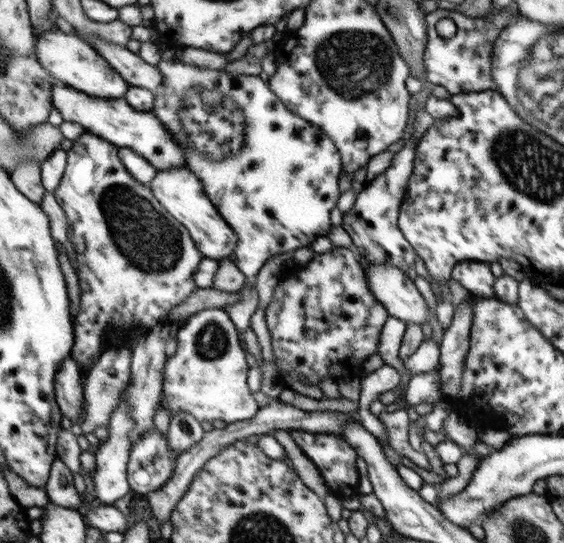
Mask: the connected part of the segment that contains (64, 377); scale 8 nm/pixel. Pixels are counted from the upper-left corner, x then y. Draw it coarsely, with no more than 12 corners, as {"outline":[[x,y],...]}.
{"outline":[[68,356],[56,375],[59,408],[70,420],[84,410],[77,363]]}

